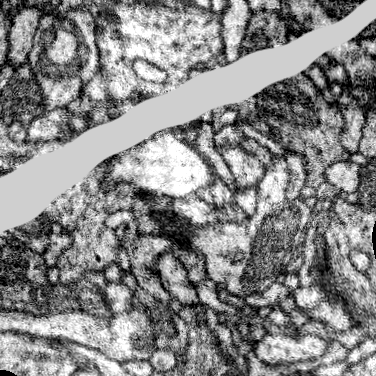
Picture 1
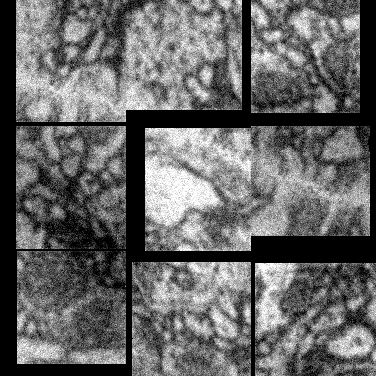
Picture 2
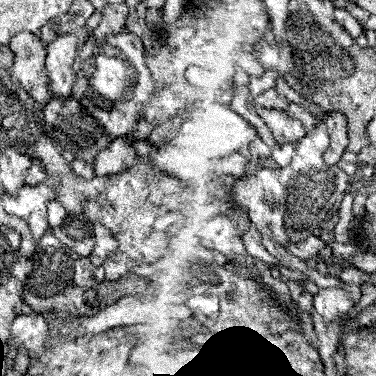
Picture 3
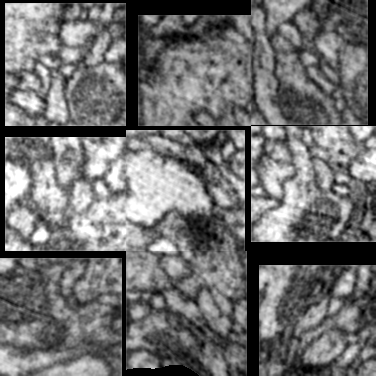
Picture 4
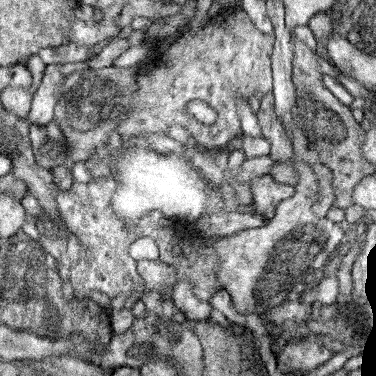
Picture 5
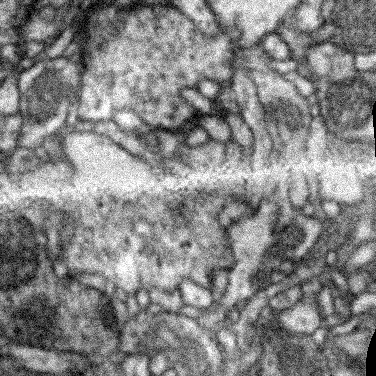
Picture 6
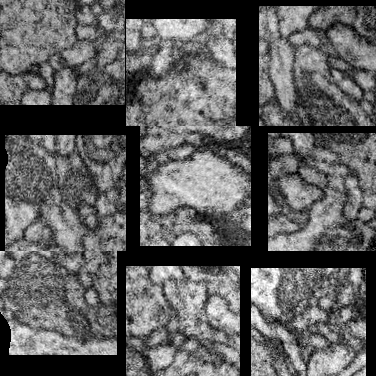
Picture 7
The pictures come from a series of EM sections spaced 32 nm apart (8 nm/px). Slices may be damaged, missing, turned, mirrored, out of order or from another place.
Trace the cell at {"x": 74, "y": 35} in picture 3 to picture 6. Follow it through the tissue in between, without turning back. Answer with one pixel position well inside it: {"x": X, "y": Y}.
{"x": 8, "y": 101}

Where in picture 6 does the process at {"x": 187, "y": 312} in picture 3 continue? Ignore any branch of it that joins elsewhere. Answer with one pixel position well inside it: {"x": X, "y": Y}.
{"x": 135, "y": 368}

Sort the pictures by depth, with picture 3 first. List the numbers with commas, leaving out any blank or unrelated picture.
3, 1, 7, 5, 4, 2, 6

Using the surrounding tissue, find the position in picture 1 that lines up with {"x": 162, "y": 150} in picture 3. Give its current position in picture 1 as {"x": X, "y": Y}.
{"x": 123, "y": 160}

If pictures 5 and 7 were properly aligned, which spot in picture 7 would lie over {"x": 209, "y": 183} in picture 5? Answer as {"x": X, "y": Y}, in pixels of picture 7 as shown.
{"x": 238, "y": 172}

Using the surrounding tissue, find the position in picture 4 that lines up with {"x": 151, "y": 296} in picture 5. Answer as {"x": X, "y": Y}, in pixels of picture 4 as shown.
{"x": 173, "y": 291}

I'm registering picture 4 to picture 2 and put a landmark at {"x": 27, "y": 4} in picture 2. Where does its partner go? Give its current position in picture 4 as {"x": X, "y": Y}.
{"x": 21, "y": 8}

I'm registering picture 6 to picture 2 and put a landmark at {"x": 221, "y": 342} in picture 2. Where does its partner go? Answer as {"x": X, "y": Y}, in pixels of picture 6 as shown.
{"x": 193, "y": 310}

